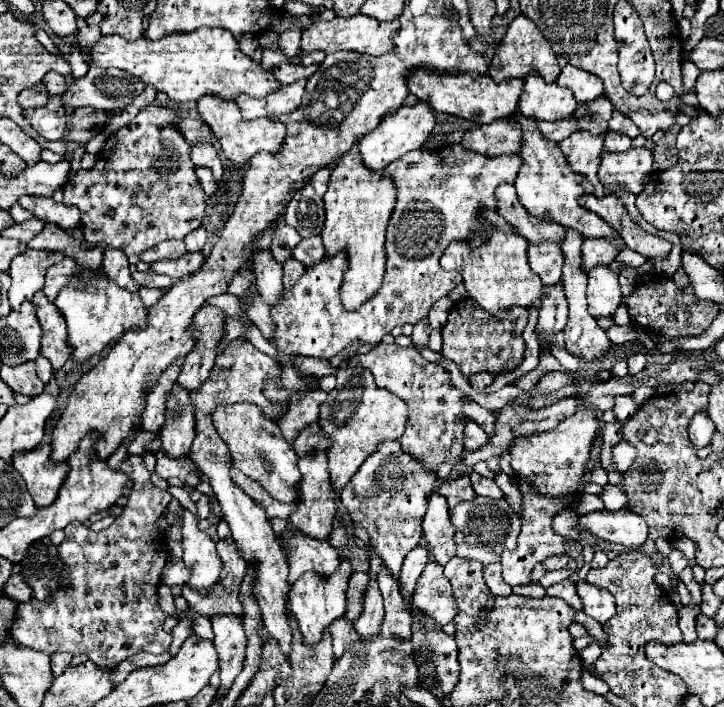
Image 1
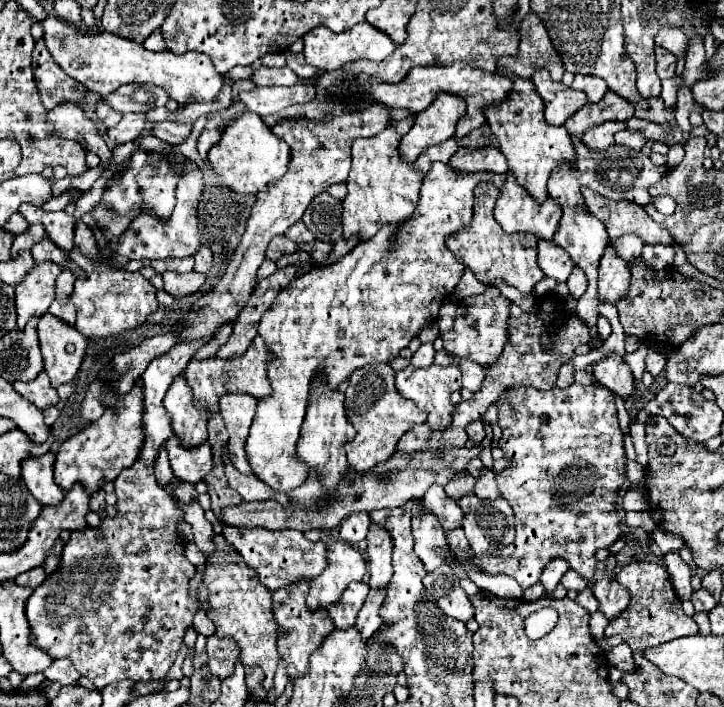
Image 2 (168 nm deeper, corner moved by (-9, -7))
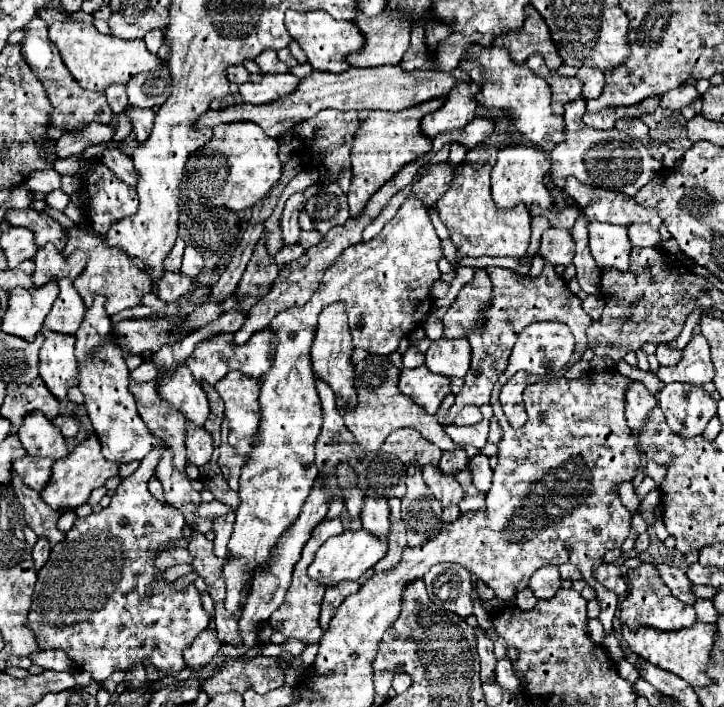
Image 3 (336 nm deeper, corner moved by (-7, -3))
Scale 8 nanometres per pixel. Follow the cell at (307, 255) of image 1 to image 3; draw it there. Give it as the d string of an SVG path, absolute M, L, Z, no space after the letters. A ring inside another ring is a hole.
M317 230L301 231L299 244L305 249L317 245L321 241L321 234Z

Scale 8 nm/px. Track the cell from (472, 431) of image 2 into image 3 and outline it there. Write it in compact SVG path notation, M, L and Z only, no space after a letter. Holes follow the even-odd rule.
M465 406L465 408L457 414L457 418L453 420L453 424L455 424L455 426L473 426L473 424L477 424L481 418L483 418L483 416L481 416L481 412L479 412L477 406Z

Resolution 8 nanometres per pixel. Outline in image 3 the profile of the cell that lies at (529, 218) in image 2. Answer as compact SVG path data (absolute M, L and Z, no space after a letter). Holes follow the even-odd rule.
M505 146L499 150L497 164L491 172L491 186L493 186L493 200L497 208L513 208L521 204L539 204L541 208L549 208L553 204L551 192L545 188L543 178L551 168L551 156L541 152L539 148L531 146Z

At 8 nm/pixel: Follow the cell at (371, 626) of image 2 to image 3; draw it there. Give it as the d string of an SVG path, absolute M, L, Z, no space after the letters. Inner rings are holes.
M389 498L389 506L391 506L391 528L389 528L389 552L385 554L385 558L381 562L377 562L377 566L373 568L373 572L385 572L391 570L399 560L401 554L407 546L407 538L405 538L405 524L401 520L401 500L399 498Z

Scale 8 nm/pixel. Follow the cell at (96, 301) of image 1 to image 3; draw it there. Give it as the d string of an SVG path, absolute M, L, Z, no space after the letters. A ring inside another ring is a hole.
M69 228L67 230L69 234L69 244L75 244L75 246L83 246L83 250L87 250L89 254L89 262L87 262L87 268L85 272L73 282L75 284L75 290L79 292L79 296L83 298L85 306L91 306L93 302L93 296L97 294L103 294L107 296L107 304L105 304L105 310L109 314L113 312L121 312L129 306L139 306L141 304L141 296L151 292L151 278L147 272L143 272L133 260L129 254L125 254L121 248L117 246L109 246L105 242L105 238L101 236L95 236L95 234L89 234L85 232L83 228Z

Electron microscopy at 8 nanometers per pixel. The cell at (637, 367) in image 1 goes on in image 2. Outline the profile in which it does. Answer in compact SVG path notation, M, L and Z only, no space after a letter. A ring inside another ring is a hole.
M649 352L647 358L645 358L645 368L653 374L653 376L659 376L659 372L665 368L665 356L659 354L659 352Z

